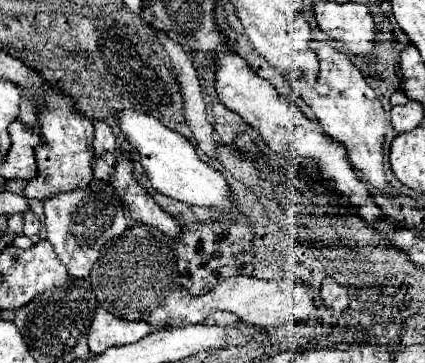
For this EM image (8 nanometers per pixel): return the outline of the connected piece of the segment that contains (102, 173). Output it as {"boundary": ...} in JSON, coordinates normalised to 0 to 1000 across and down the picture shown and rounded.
{"boundary":[[[245,424],[245,430],[231,430],[226,446],[221,446],[221,485],[231,496],[245,496],[245,501],[259,501],[259,485],[268,474],[268,457],[273,457],[273,424]]]}

